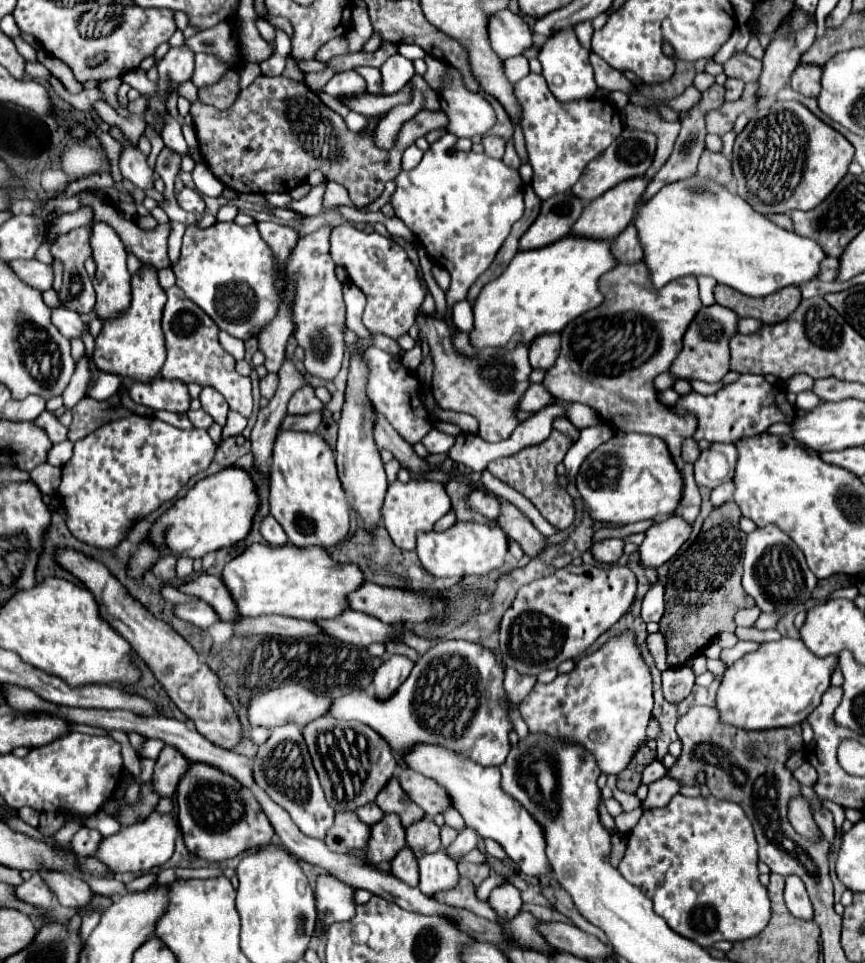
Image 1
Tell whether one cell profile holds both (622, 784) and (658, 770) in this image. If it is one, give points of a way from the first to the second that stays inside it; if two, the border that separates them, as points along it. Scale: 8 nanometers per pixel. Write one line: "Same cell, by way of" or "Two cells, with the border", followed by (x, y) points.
Two cells, with the border (642, 783), (642, 775), (645, 771), (645, 768), (649, 764), (651, 764), (651, 762), (654, 762), (656, 759), (658, 759)

